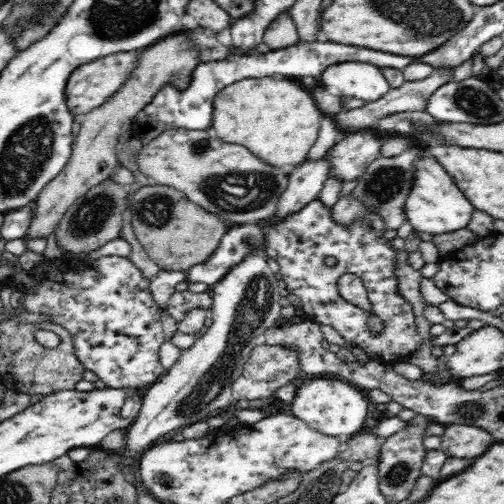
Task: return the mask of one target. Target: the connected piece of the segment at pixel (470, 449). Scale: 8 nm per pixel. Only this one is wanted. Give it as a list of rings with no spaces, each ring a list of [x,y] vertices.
[[[462,424],[445,425],[439,439],[440,450],[456,459],[476,459],[496,442],[484,428]]]

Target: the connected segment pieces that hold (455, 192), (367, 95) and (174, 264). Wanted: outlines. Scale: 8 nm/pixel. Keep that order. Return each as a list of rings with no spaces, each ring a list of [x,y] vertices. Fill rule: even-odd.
[[[420,155],[413,162],[413,183],[403,206],[405,220],[413,231],[432,235],[466,228],[474,208],[460,190],[434,156]]]
[[[346,61],[325,68],[316,81],[342,96],[375,101],[391,88],[382,69],[362,61]]]
[[[150,183],[135,190],[130,199],[131,227],[140,244],[150,259],[161,270],[170,272],[185,272],[196,264],[202,264],[210,259],[220,247],[220,240],[228,232],[230,225],[218,218],[218,215],[206,212],[198,204],[192,204],[182,196],[182,192],[172,187]]]

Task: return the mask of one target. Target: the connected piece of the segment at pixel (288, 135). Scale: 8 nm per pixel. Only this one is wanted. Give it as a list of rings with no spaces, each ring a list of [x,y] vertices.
[[[248,78],[222,88],[213,100],[213,120],[209,128],[216,132],[218,139],[240,144],[262,162],[286,170],[304,161],[323,119],[315,100],[297,79]]]

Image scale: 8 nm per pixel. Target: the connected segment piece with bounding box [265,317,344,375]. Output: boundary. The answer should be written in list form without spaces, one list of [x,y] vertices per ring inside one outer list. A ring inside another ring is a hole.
[[[279,317],[276,325],[266,329],[265,345],[293,350],[299,372],[307,375],[338,374],[340,366],[344,366],[344,362],[324,349],[324,337],[318,323],[309,318],[296,322]]]

